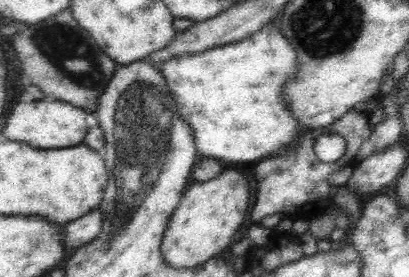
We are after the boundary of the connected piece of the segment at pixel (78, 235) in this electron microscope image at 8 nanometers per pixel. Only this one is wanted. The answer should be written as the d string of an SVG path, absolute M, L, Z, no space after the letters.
M97 206L84 216L63 225L63 246L66 250L72 247L81 247L93 241L103 227L103 212Z

